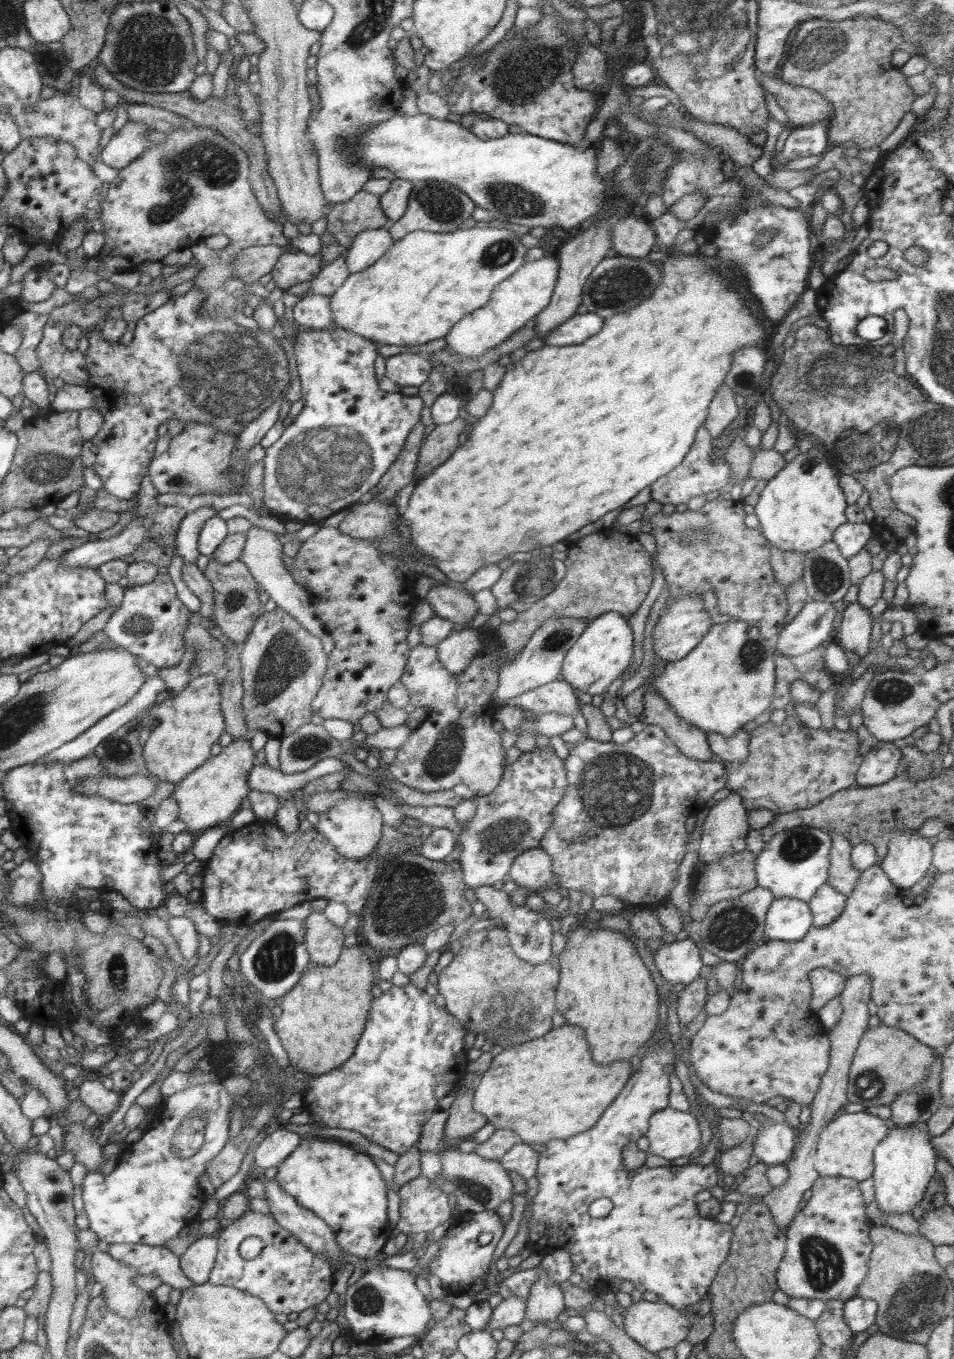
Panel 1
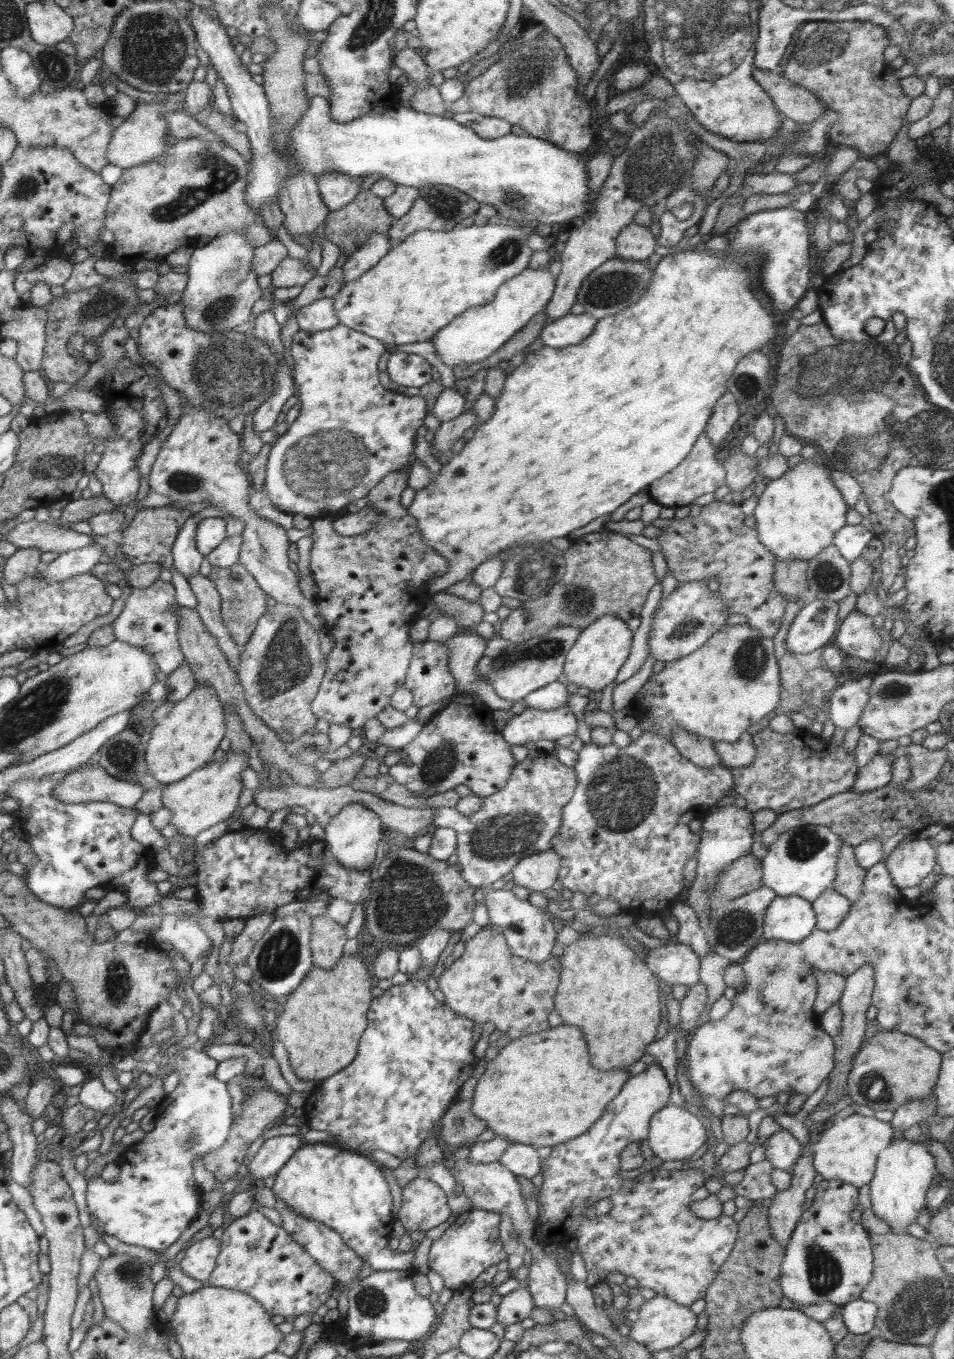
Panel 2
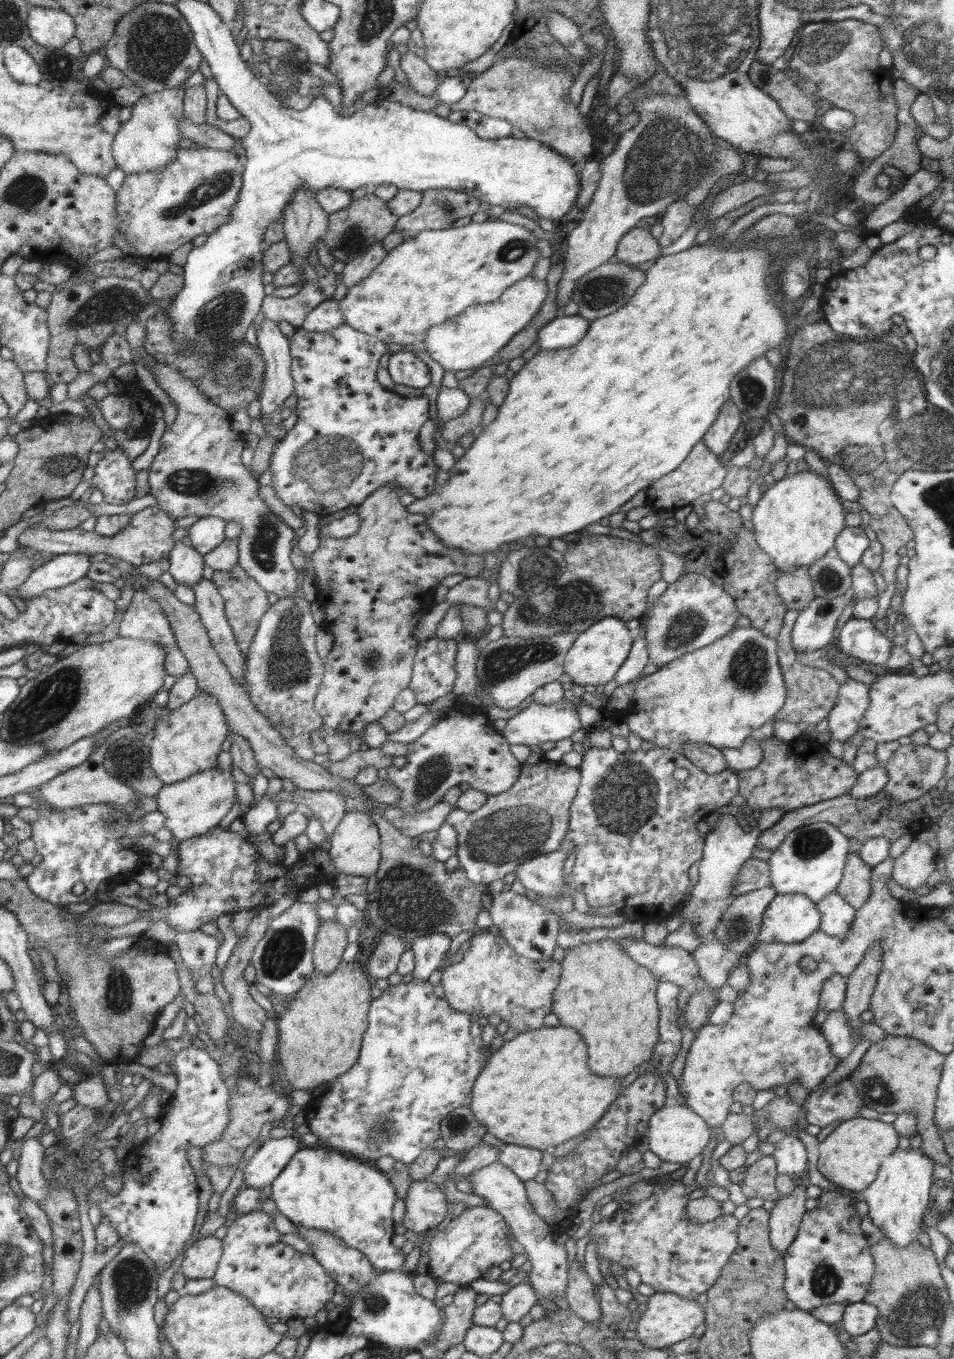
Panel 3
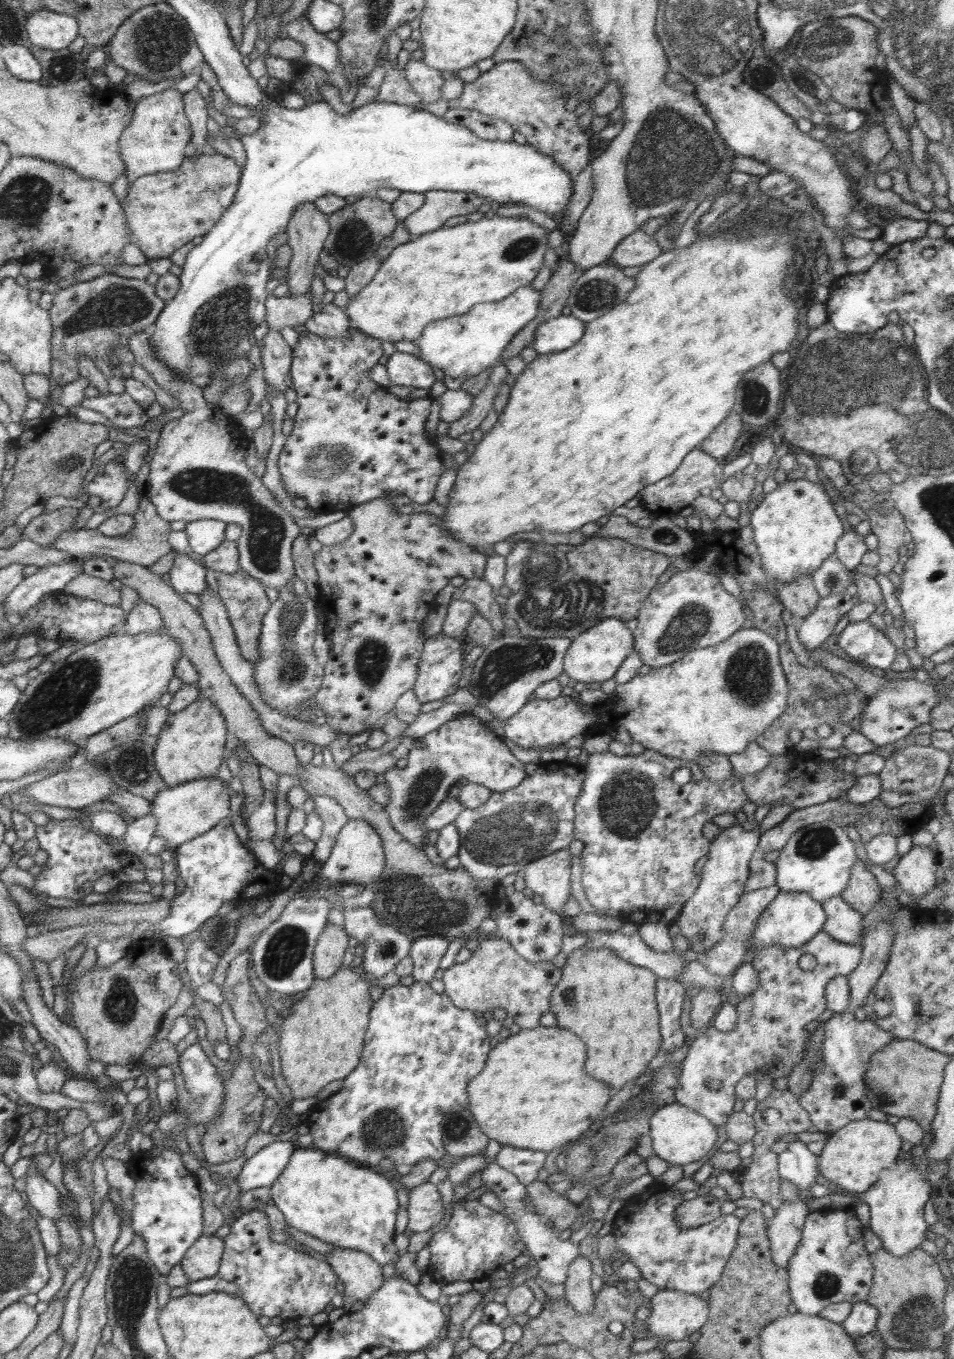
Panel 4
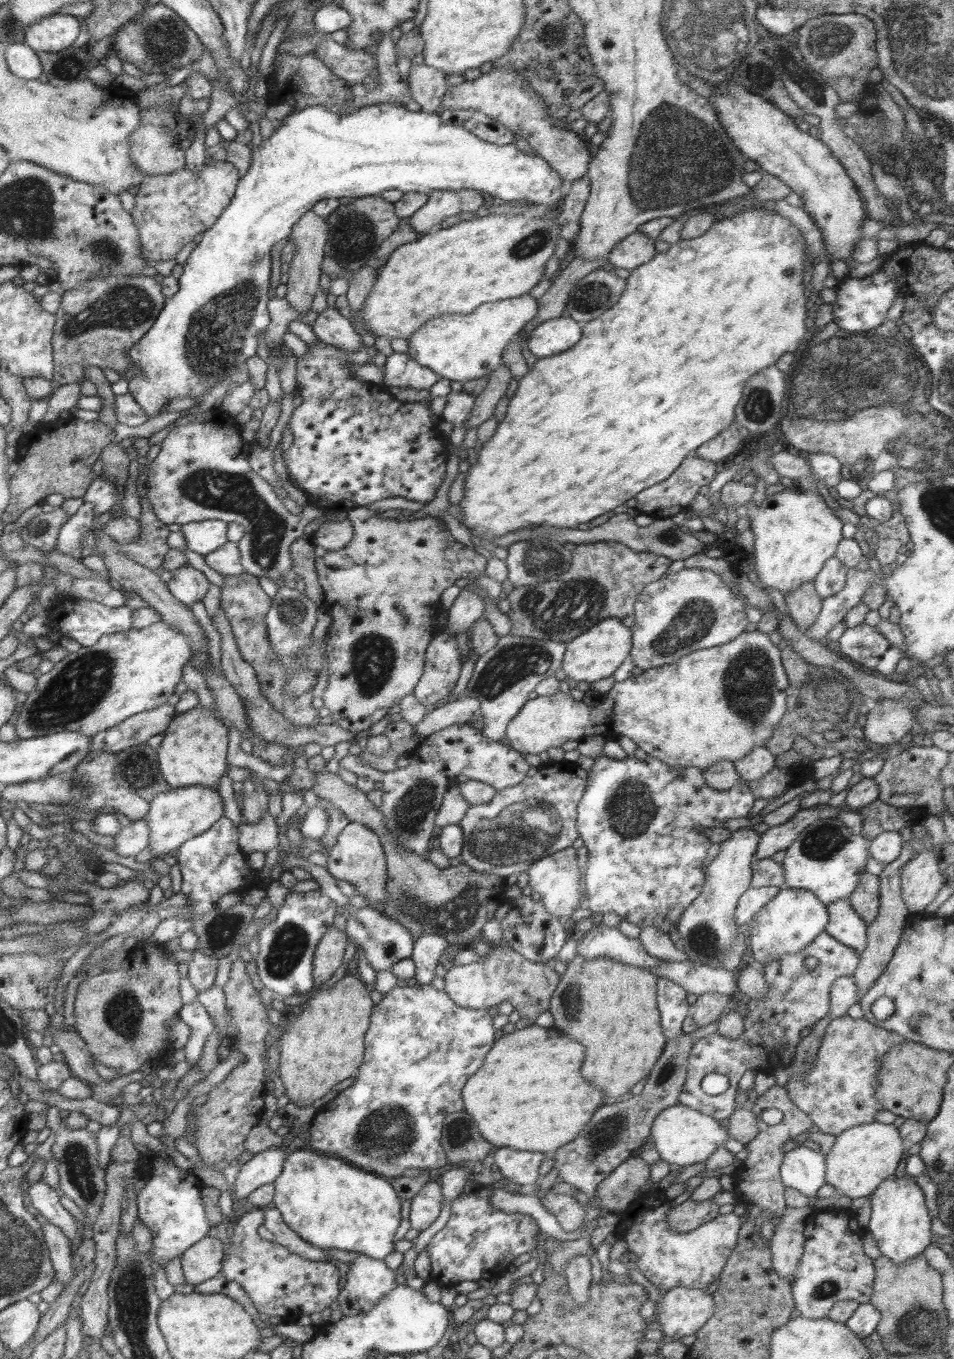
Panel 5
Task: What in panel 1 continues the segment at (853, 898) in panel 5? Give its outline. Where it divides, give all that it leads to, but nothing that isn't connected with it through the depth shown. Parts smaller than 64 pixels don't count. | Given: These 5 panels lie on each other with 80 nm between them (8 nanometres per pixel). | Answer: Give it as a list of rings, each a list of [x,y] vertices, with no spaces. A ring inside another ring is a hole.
[[[830,832],[832,846],[830,847],[830,866],[828,869],[828,885],[844,894],[846,897],[852,894],[856,888],[860,870],[856,870],[851,863],[851,842],[839,832]]]

